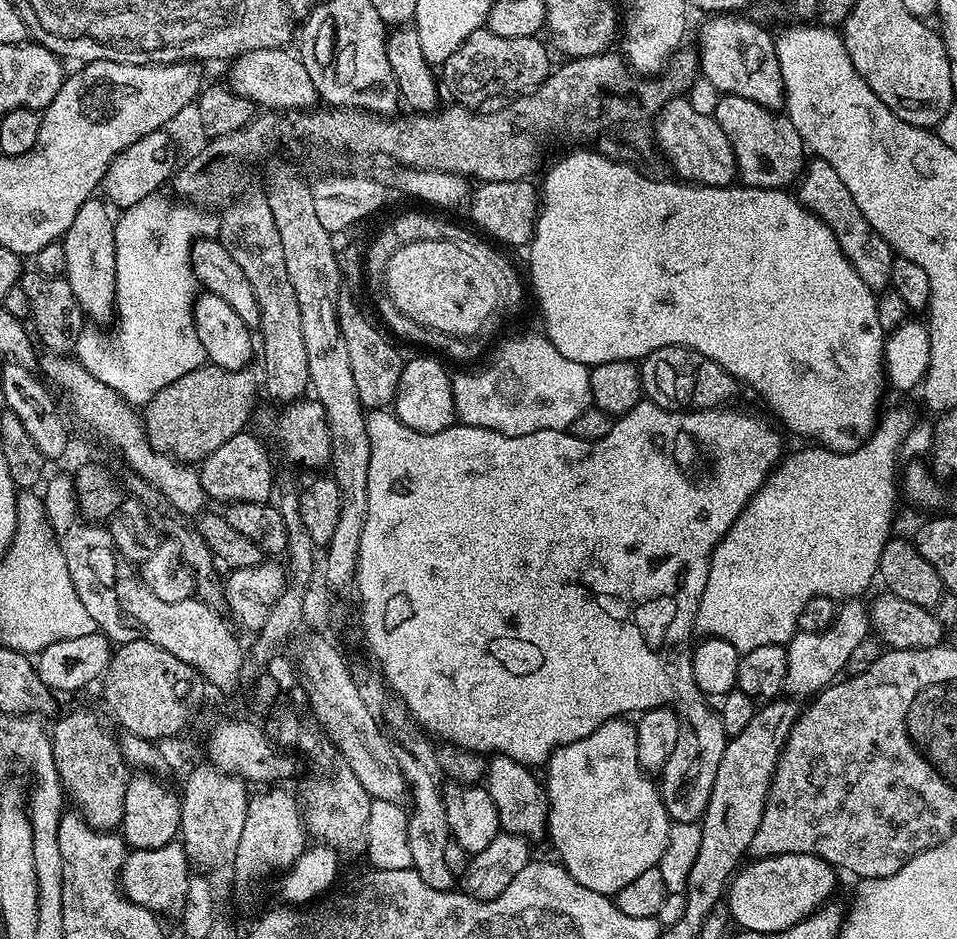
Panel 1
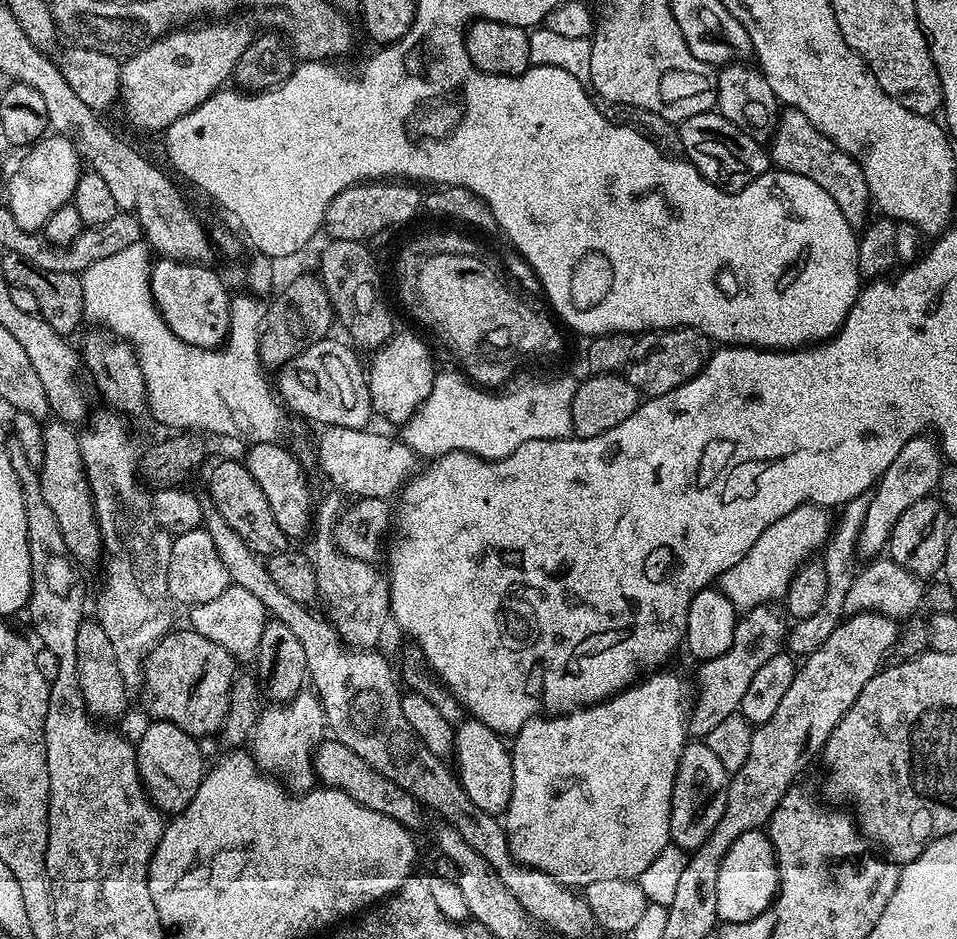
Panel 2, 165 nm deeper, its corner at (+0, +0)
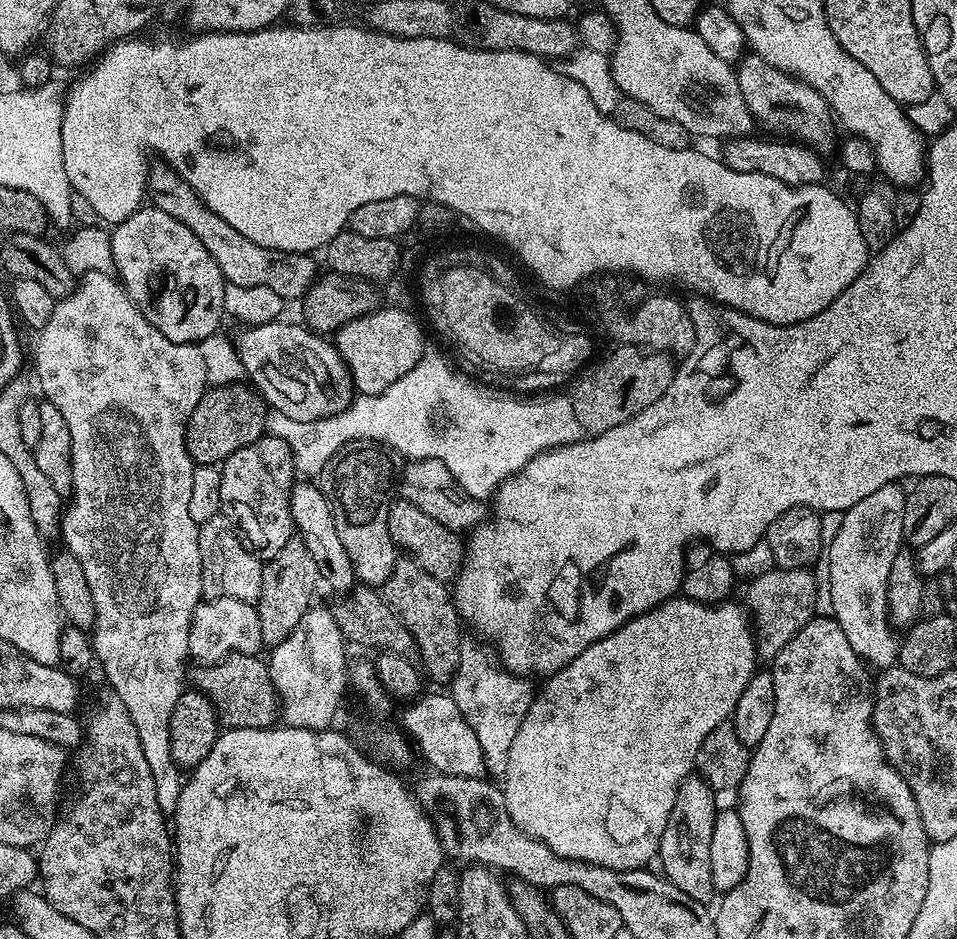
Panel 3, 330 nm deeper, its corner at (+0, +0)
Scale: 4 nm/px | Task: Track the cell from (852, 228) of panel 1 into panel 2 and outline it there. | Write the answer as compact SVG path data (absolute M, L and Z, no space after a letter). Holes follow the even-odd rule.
M785 107L777 115L776 127L770 139L772 163L779 171L802 174L810 178L810 182L822 186L822 190L826 190L826 194L838 202L838 210L846 214L846 222L850 222L853 228L860 230L868 224L870 197L859 162L849 152L842 151L830 138L826 138L826 134L822 134L822 130L818 130L818 126L814 126L814 122L802 114L802 110Z

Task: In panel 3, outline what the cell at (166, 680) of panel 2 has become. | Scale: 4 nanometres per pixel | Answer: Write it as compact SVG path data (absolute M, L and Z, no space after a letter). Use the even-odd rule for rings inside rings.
M230 653L217 664L197 667L195 687L216 707L217 717L225 729L270 728L280 716L280 696L270 678L267 663L259 655Z

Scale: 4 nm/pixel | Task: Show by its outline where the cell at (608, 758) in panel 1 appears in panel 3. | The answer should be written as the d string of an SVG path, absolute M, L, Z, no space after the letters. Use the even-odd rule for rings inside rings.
M680 594L675 598L664 601L656 608L651 608L648 612L643 612L640 616L634 617L630 622L626 622L618 630L614 630L606 638L602 638L598 642L594 642L590 646L586 646L586 650L582 650L582 654L578 654L578 658L571 660L564 668L560 668L557 672L553 672L551 676L543 681L544 689L537 691L532 698L532 705L526 714L526 718L522 718L522 726L518 726L518 735L514 738L513 745L510 746L510 766L506 770L506 774L502 778L502 787L504 797L506 798L506 808L510 810L510 818L514 818L514 822L525 832L534 838L538 838L542 842L546 842L546 846L550 846L550 850L554 850L554 854L558 854L562 858L570 858L571 860L581 860L582 862L590 862L594 866L606 866L614 870L630 870L631 868L643 868L651 865L657 859L660 850L660 839L666 830L666 826L670 822L670 812L672 811L675 799L678 798L680 784L683 783L688 776L693 775L694 765L696 763L696 755L702 746L702 742L706 738L706 734L710 734L710 730L714 730L714 726L725 723L731 717L734 706L738 702L738 698L742 694L742 690L746 690L746 682L750 682L750 678L756 675L758 671L758 655L756 650L756 637L754 635L753 621L750 619L749 613L745 611L739 604L740 608L733 602L708 602L702 600L689 600L687 596Z

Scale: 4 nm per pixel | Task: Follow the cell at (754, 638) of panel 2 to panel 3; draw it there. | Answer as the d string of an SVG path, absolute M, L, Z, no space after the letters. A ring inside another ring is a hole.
M773 568L766 574L749 581L745 605L752 615L757 655L763 661L771 661L815 615L816 580L809 569ZM765 659L765 660L764 660Z

